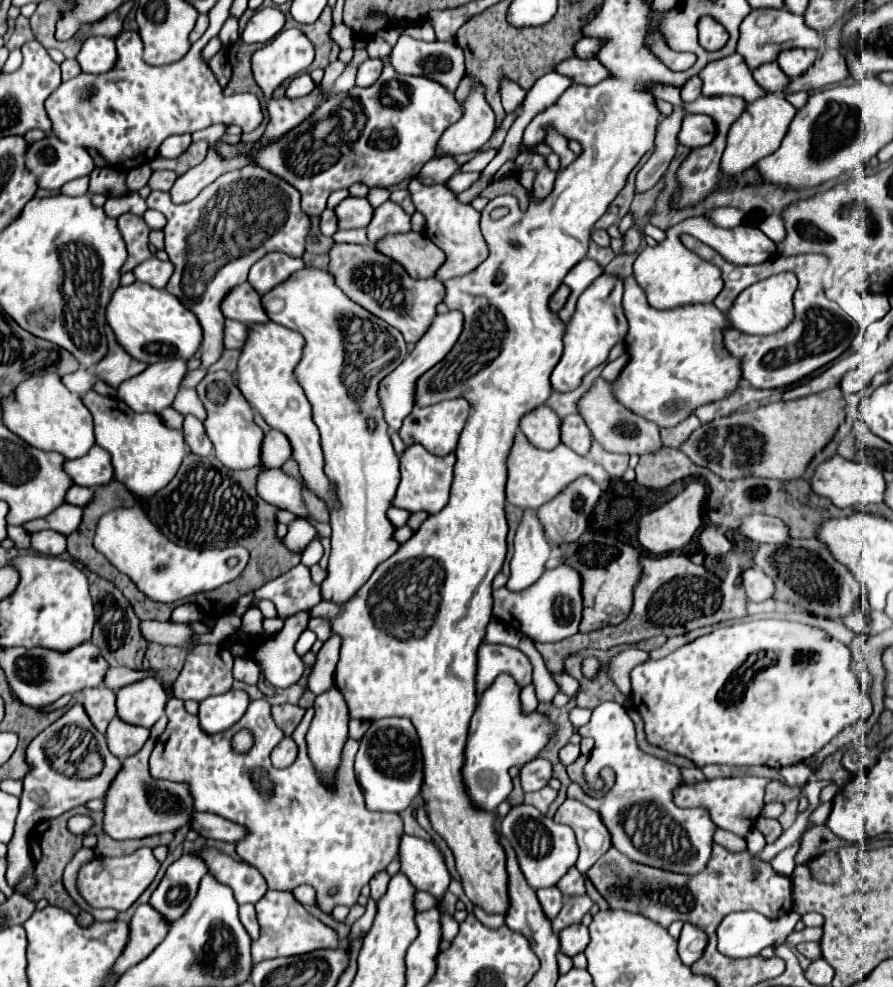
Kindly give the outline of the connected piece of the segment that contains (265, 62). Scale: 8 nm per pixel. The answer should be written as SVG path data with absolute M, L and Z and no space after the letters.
M284 29L252 55L254 79L266 97L288 77L304 71L314 59L314 47L300 29Z

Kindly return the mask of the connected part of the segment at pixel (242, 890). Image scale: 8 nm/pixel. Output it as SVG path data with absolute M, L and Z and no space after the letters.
M216 849L200 851L202 859L206 861L210 873L218 875L218 881L232 887L236 901L242 903L256 903L268 891L264 875L244 861L234 861L232 857L218 853Z

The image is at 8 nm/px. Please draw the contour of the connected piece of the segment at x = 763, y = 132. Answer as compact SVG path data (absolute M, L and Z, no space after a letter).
M766 95L762 101L754 101L746 105L746 111L732 123L726 139L726 149L722 155L720 169L722 173L728 173L730 177L740 177L748 169L756 167L756 163L768 155L774 153L774 149L780 147L788 125L792 123L796 115L796 109L782 97L782 95Z

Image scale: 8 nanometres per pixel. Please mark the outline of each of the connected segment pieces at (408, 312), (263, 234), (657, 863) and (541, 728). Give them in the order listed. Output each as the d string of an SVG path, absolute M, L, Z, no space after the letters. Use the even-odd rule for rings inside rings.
M334 243L330 249L328 273L334 283L358 305L384 319L388 325L398 329L406 343L416 343L432 319L436 317L436 305L442 301L444 285L438 279L414 281L400 263L380 253L372 245L354 245L354 243Z
M246 165L242 169L224 173L214 183L204 187L202 193L188 203L176 205L176 203L172 203L170 193L162 193L162 191L152 191L150 197L146 199L146 203L148 203L148 209L160 211L168 219L168 223L164 227L164 235L166 235L166 253L170 255L170 261L174 263L174 275L170 277L166 291L176 295L190 311L196 313L196 317L204 329L202 367L208 369L224 353L224 321L226 321L226 317L220 307L224 297L236 285L246 281L250 267L258 259L262 259L266 253L282 251L292 257L302 257L306 237L310 233L310 217L306 213L302 213L302 209L300 209L300 193L296 187L292 187L288 181L284 181L256 165ZM206 217L210 217L210 221L216 223L214 227L220 229L220 233L214 233L216 229L212 229L210 239L206 235L198 233L198 231L202 231Z
M602 703L578 733L596 741L588 763L600 765L600 769L612 767L616 783L602 797L592 797L580 785L570 785L568 797L602 813L602 821L614 837L614 847L632 861L688 877L704 871L712 855L716 825L702 809L678 809L672 803L672 789L682 783L680 769L638 747L634 723L626 709L618 703Z
M498 675L494 683L482 693L478 709L470 721L462 775L470 799L474 801L474 805L486 811L494 811L512 791L512 779L508 773L510 767L522 767L528 761L536 759L558 731L558 725L548 715L542 715L538 711L522 711L520 691L522 687L514 681L512 675Z

